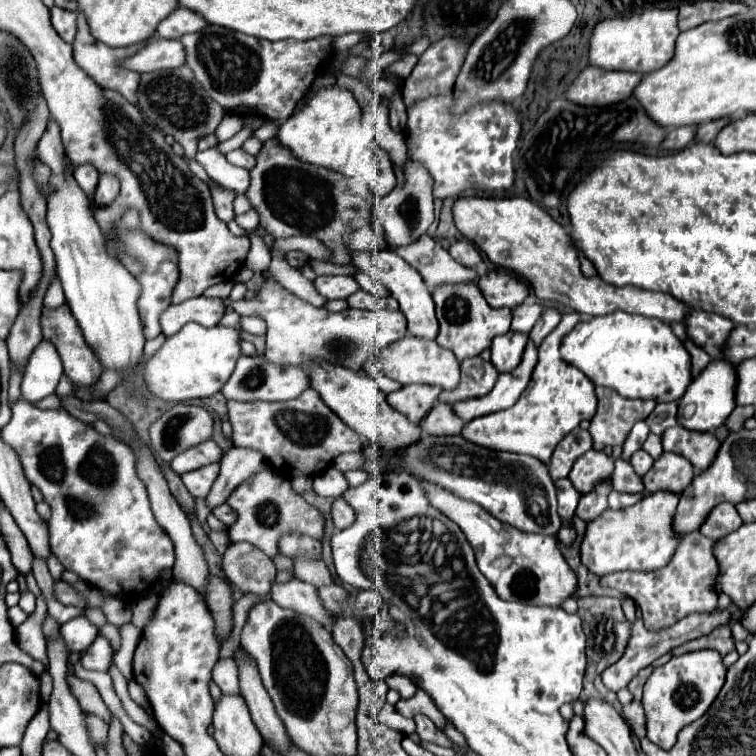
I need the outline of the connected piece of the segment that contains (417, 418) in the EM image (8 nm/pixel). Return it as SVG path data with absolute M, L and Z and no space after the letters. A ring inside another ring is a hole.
M408 384L408 386L402 386L398 392L388 394L388 402L390 406L394 406L394 410L402 412L410 422L420 426L422 418L426 418L428 410L432 410L434 402L438 402L440 392L442 388L438 386Z

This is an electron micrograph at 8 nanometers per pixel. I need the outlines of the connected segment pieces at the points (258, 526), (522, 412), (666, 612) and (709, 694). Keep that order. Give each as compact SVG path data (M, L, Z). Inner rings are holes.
M264 470L238 486L230 498L226 500L230 508L238 514L234 526L228 528L230 542L250 542L252 546L260 548L266 556L274 558L280 554L278 542L286 534L302 534L316 540L324 538L324 516L318 508L310 506L300 494L294 494L290 480L282 478L274 470Z
M576 312L564 314L560 324L542 340L538 348L538 364L532 372L532 382L522 392L518 402L512 408L506 408L502 412L474 418L472 422L464 426L462 436L484 448L508 450L516 454L530 454L548 464L556 444L568 432L578 428L582 420L590 420L596 410L596 394L594 394L592 380L584 376L578 368L564 362L564 358L560 358L562 356L560 344L562 344L564 334L570 332L582 320L584 318Z
M698 530L688 534L684 542L678 544L678 550L674 552L674 558L666 564L662 570L652 572L614 572L604 578L600 578L600 584L604 588L616 588L622 594L630 596L636 606L642 610L644 626L650 632L666 630L680 622L684 616L694 612L712 612L716 610L718 596L714 594L714 578L718 574L718 564L712 554L714 540L702 536Z
M696 650L670 658L664 666L654 668L652 676L644 684L642 706L646 714L646 738L668 750L676 744L678 732L698 720L718 696L726 676L726 666L716 650Z

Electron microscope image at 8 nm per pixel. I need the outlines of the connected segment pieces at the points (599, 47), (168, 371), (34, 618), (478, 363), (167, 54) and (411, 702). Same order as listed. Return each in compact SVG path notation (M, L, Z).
M648 10L632 18L606 18L592 28L588 42L588 64L602 70L648 74L664 66L674 54L674 42L680 34L676 10Z
M186 324L178 334L168 336L164 346L146 364L148 390L170 402L184 402L196 398L208 398L216 394L232 376L234 364L240 358L240 332L228 326L198 326Z
M42 594L36 599L33 614L15 629L18 645L34 659L42 662L44 670L48 670L46 642L42 631L42 624L47 613L47 606Z
M474 356L474 358L466 358L466 362L462 362L460 368L462 368L462 380L458 388L452 392L442 392L440 402L454 404L458 400L478 398L494 388L498 370L494 370L492 362L484 362L480 356Z
M152 40L146 48L136 52L132 58L126 58L122 66L134 72L154 72L154 70L172 70L184 64L184 46L180 40Z
M418 690L418 692L416 692L412 698L408 698L408 700L400 700L400 702L396 704L396 710L398 710L402 716L406 716L406 718L414 718L414 714L425 714L441 731L446 725L445 716L438 710L424 690Z

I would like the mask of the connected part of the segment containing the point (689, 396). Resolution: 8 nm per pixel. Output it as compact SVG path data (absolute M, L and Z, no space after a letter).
M712 360L690 384L690 390L682 396L678 404L676 420L682 428L694 432L714 432L718 426L724 424L728 414L734 410L734 386L736 386L736 372L730 362Z

